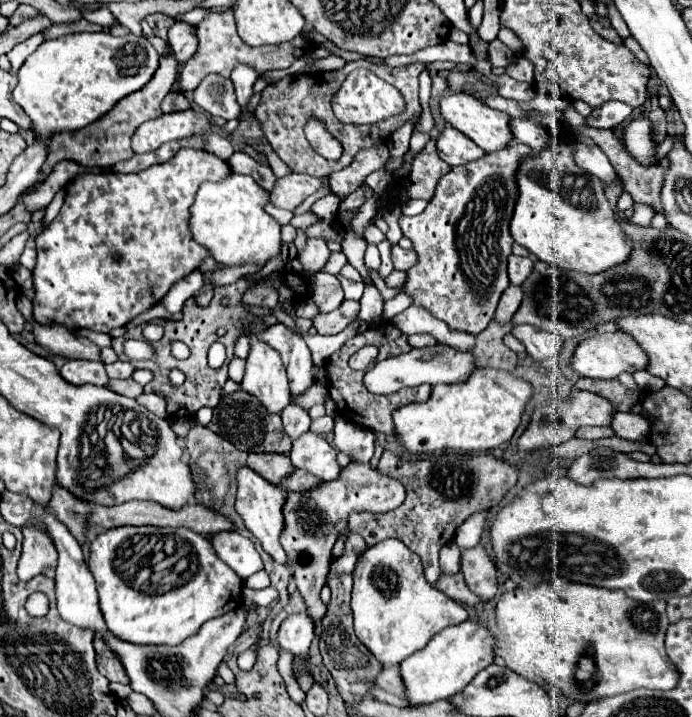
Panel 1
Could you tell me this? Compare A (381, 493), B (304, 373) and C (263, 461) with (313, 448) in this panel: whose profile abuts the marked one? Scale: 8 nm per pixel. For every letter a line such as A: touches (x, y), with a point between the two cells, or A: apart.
A: touches (334, 478)
B: apart
C: touches (290, 461)

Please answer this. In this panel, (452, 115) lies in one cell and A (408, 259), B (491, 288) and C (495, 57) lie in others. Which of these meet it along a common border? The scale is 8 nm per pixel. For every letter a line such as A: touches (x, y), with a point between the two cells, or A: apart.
A: apart
B: touches (502, 148)
C: apart

